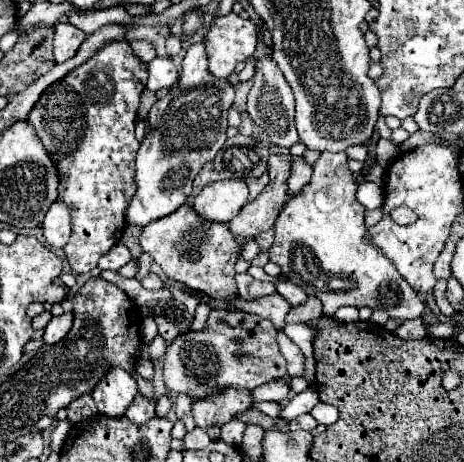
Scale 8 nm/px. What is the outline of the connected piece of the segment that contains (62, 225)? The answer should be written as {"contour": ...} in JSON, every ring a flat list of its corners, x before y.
{"contour":[[55,202,49,212,45,214,45,220,41,224,43,236,51,248,63,248,71,234,71,222,67,206,61,202]]}

